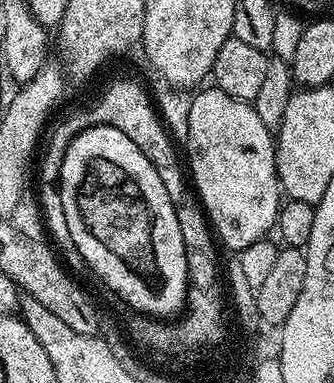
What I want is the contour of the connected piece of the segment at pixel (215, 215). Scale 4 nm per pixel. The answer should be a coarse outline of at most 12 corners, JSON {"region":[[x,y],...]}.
{"region":[[227,93],[187,117],[191,183],[240,253],[278,222],[274,136]]}

